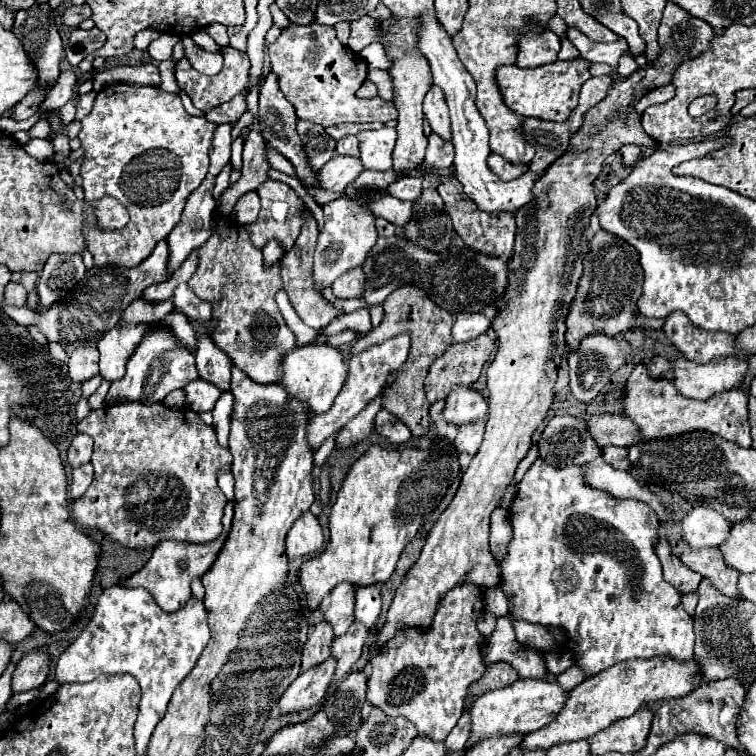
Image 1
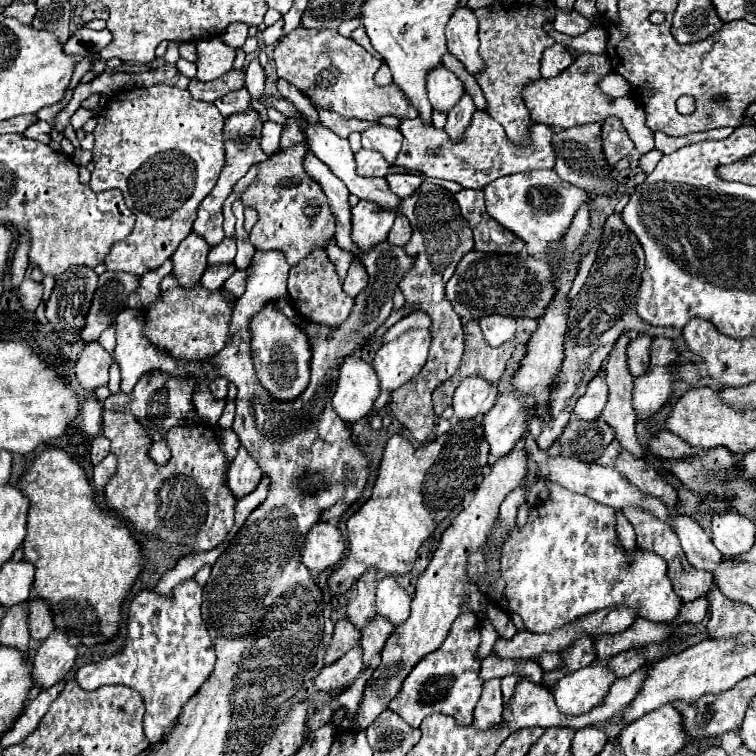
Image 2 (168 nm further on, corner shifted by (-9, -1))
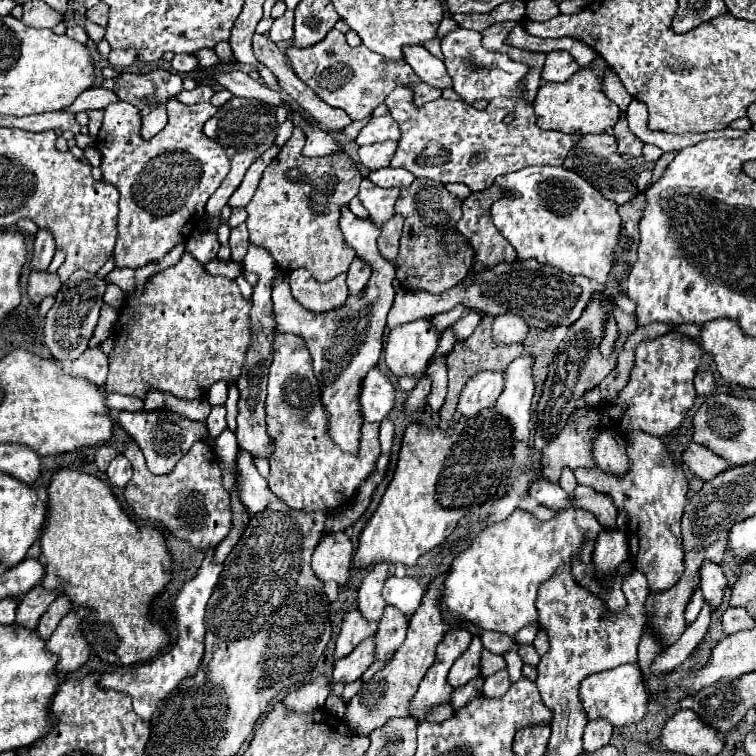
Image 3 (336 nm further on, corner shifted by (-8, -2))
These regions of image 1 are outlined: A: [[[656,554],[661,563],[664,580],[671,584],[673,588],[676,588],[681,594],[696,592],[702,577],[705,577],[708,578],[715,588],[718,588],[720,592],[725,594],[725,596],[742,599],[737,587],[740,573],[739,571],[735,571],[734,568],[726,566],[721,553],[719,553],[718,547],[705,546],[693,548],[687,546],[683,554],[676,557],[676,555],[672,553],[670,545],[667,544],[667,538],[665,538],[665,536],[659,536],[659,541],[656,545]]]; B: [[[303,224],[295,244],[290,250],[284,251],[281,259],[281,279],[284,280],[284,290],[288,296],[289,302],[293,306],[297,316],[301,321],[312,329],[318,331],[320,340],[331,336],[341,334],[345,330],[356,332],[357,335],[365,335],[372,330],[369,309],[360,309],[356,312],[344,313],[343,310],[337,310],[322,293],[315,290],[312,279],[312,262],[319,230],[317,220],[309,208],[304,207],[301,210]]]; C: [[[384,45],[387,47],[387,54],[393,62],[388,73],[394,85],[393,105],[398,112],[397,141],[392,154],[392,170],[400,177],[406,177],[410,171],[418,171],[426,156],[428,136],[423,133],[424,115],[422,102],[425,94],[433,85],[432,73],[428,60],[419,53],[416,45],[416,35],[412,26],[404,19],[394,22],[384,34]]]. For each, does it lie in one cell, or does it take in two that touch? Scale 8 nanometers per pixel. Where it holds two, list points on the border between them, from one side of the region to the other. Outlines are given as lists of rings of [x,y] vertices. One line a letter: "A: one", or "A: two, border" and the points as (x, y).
A: two, border (678, 557), (687, 567), (702, 576)
B: two, border (342, 312), (330, 321), (318, 331)
C: one

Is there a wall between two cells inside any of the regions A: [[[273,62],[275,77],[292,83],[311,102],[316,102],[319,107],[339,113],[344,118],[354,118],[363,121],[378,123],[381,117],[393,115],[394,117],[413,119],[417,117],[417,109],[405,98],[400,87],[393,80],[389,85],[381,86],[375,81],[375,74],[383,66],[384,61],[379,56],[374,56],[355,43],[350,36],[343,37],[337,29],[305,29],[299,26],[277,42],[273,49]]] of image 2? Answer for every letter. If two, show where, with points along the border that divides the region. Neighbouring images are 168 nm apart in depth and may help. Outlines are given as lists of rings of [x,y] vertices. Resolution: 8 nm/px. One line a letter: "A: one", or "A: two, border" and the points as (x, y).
A: one

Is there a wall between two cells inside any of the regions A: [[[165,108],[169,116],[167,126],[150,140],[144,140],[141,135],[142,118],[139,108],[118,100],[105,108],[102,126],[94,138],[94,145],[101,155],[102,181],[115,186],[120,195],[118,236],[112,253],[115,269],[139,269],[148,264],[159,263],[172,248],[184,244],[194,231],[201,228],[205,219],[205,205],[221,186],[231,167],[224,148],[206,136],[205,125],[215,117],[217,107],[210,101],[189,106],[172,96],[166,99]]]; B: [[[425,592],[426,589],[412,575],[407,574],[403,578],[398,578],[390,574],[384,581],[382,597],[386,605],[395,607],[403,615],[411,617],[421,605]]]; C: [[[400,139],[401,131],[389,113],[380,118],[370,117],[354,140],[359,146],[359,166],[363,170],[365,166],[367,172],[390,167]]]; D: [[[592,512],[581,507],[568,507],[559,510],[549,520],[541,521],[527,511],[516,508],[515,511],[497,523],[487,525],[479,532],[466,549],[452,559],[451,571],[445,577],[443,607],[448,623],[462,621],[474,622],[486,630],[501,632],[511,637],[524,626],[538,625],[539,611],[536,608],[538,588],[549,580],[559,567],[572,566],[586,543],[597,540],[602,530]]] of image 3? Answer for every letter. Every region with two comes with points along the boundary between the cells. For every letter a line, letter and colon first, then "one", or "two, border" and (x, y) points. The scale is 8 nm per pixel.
A: one
B: one
C: two, border (397, 143), (386, 140), (363, 144), (359, 147)
D: one

